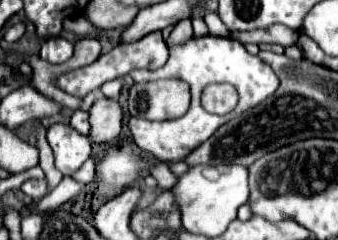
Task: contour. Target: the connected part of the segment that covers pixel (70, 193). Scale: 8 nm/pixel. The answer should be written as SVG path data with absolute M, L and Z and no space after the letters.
M64 177L62 183L60 183L48 197L44 197L42 201L38 201L36 211L50 211L50 209L56 209L58 205L62 205L62 203L66 203L68 199L76 197L76 195L82 191L82 187L84 187L84 185L78 183L78 181L74 181L72 177Z

